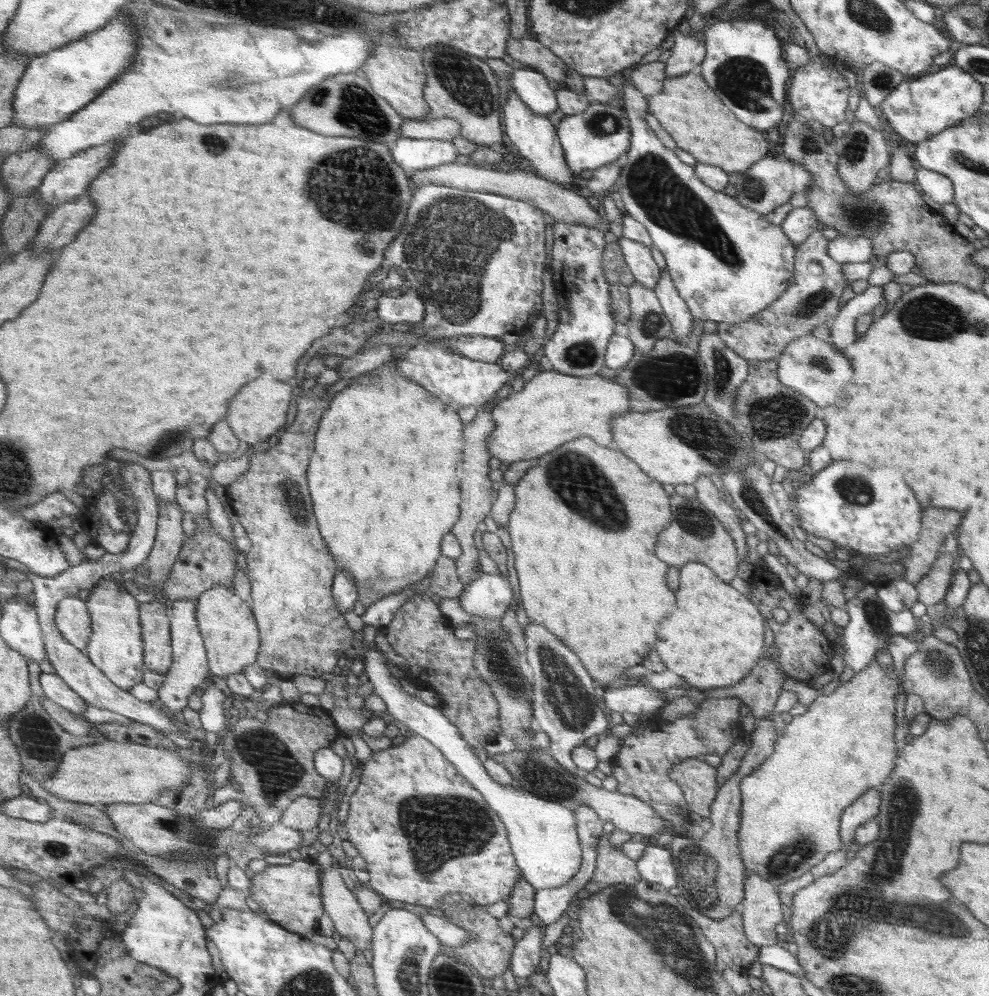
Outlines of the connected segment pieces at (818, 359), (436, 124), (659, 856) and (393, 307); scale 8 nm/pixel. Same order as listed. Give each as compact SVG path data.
M808 333L790 342L777 359L778 377L785 386L800 392L805 398L816 404L819 409L834 404L840 398L840 392L846 388L850 380L854 380L852 364L846 353L834 347L822 337L817 338Z
M408 118L400 126L400 136L417 139L452 141L460 134L460 122L452 118L412 120Z
M658 839L647 840L643 855L636 861L636 867L643 881L655 883L667 890L677 884L672 855Z
M412 289L399 297L380 298L377 313L386 322L399 327L407 327L414 322L420 322L424 318L426 310L424 310L424 301Z

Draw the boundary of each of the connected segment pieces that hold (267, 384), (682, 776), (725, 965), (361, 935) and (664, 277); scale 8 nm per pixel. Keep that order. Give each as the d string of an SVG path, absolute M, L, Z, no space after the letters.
M264 374L264 378L256 378L256 382L252 382L252 386L248 386L248 390L244 390L244 394L232 402L232 418L228 418L228 422L245 446L264 442L285 426L290 400L293 400L290 386L270 378L270 374Z
M692 757L684 759L682 762L674 765L674 767L670 769L670 775L671 780L678 783L683 790L684 799L686 799L688 806L702 817L708 818L710 816L711 804L717 795L717 768L708 765L701 757Z
M739 909L721 920L707 918L696 910L690 910L689 914L715 949L716 970L719 973L726 969L748 972L750 963L757 959L758 950L746 939Z
M323 869L323 902L337 934L348 939L357 951L371 948L373 928L354 892L348 890L338 869Z
M667 268L661 272L660 280L653 291L672 326L674 340L677 343L680 343L680 340L686 340L693 330L693 316L684 299L680 298Z

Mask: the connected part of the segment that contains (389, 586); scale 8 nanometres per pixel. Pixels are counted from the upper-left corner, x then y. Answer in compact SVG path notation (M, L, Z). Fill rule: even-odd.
M396 358L384 362L382 366L355 378L350 386L336 394L331 406L323 415L316 432L316 449L310 459L310 469L307 472L307 485L310 487L311 500L315 518L318 520L319 532L326 540L328 552L332 554L338 568L345 569L352 574L354 584L358 588L358 598L361 606L366 610L374 602L382 600L387 595L402 592L420 580L434 568L436 560L440 558L440 542L447 537L450 528L458 521L460 514L460 478L462 478L462 432L464 424L458 411L440 402L428 390L417 386L414 380L400 376L396 370Z

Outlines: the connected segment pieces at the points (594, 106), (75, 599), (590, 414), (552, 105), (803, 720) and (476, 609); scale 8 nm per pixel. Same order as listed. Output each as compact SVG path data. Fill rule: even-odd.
M622 100L610 103L590 102L588 108L574 116L566 115L559 122L560 142L563 145L568 169L576 171L599 169L612 164L628 152L631 146L631 125Z
M79 595L65 598L60 603L56 622L64 638L68 638L74 646L86 651L94 634L88 601L82 600Z
M542 370L536 374L520 392L512 394L493 410L493 420L497 423L495 432L488 436L489 452L502 463L526 463L552 453L559 446L572 442L576 438L590 437L600 446L611 446L613 443L613 419L632 412L629 402L629 388L596 374L587 377L570 376L554 370Z
M530 67L516 69L511 74L509 89L514 90L516 96L532 110L532 114L540 114L548 118L552 112L558 110L554 89L550 88L548 80Z
M874 658L862 673L854 675L846 682L839 682L834 692L828 695L822 694L822 696L809 704L806 713L794 716L792 721L783 729L781 737L775 742L774 751L770 753L770 756L764 759L760 767L756 767L756 770L740 781L742 809L740 809L738 850L740 850L740 858L744 862L743 866L746 875L754 872L761 878L767 879L773 886L779 888L782 884L800 878L802 874L814 870L817 865L826 860L830 853L849 849L848 847L843 847L843 838L840 834L843 811L852 805L856 798L860 798L862 794L866 793L866 790L880 788L891 776L892 770L895 770L896 764L894 764L894 760L898 760L896 758L896 748L894 748L894 728L896 728L894 696L896 696L896 686L900 689L902 678L897 675L894 668L889 671L889 674L886 674L879 664L878 660Z
M504 574L480 575L470 582L458 596L460 605L470 613L486 619L498 619L504 616L513 602L514 590Z

